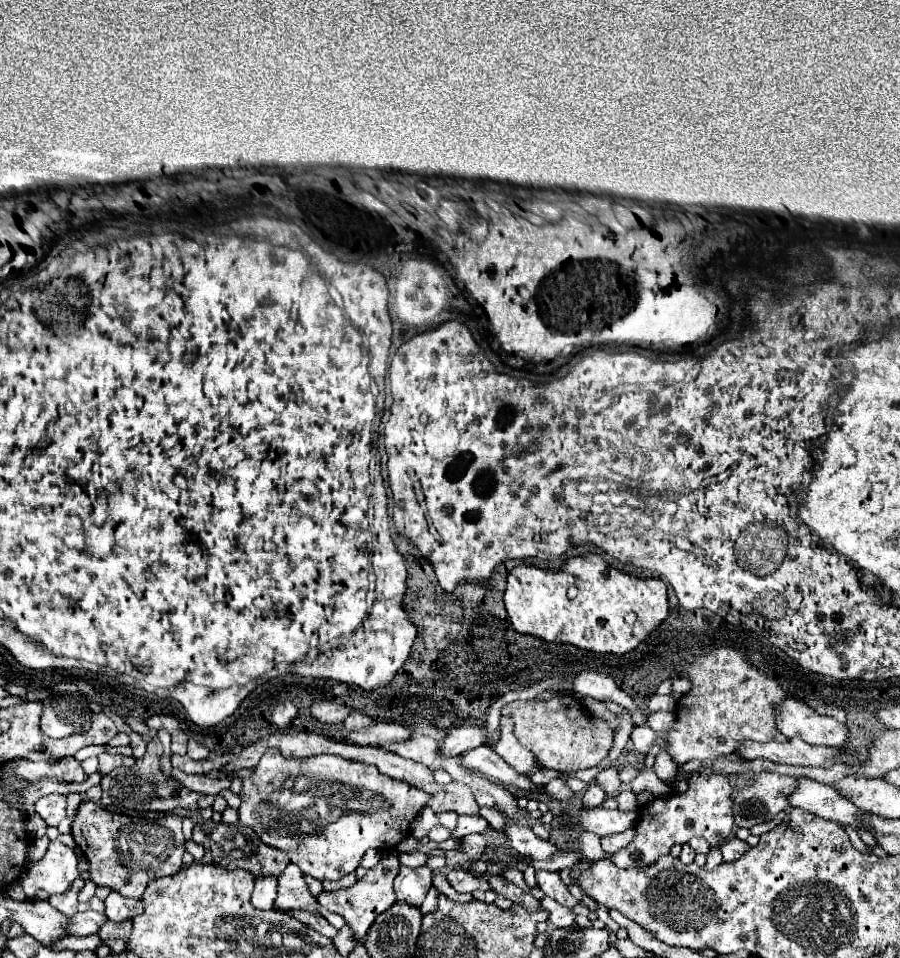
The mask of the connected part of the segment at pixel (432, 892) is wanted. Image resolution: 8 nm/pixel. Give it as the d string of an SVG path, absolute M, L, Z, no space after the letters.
M432 886L432 888L428 890L428 894L426 894L426 900L424 900L422 906L420 906L422 914L430 914L430 912L434 912L434 908L436 908L436 896L438 896L438 890Z

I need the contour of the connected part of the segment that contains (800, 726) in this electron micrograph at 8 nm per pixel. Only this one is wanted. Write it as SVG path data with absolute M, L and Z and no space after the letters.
M786 696L776 708L776 726L786 738L798 736L812 746L848 746L848 728L836 718L814 712L802 700Z

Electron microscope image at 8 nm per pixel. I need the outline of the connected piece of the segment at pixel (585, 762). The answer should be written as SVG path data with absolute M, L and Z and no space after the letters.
M560 694L548 702L510 702L502 706L502 716L510 716L514 720L516 738L522 740L522 746L526 746L538 758L542 768L572 772L598 766L612 748L614 730L606 720L588 716L582 702L578 702L574 696L566 698L568 700L564 700L564 694Z

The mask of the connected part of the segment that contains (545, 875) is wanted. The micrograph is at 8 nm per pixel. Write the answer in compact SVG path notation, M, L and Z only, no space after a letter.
M536 870L536 882L542 888L542 892L550 898L554 898L556 902L560 902L562 906L574 908L578 904L578 900L570 894L568 886L562 882L558 872L548 872L548 870Z

